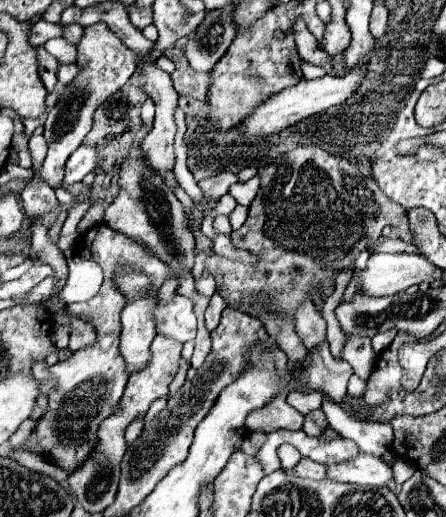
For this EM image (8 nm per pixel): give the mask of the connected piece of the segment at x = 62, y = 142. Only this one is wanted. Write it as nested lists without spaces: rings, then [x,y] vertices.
[[[106,23],[88,25],[88,29],[84,29],[84,35],[82,35],[80,43],[76,45],[76,49],[78,49],[76,65],[78,65],[80,73],[72,83],[68,83],[60,91],[58,101],[48,111],[46,123],[44,123],[48,155],[40,169],[40,175],[44,177],[44,181],[48,181],[50,187],[64,185],[64,181],[62,181],[64,165],[66,165],[70,153],[74,153],[74,149],[80,147],[82,139],[88,135],[88,129],[92,129],[92,113],[98,109],[98,105],[106,97],[116,93],[130,79],[128,75],[132,75],[136,69],[136,57],[132,55],[132,51],[126,45],[120,45],[120,39],[108,29]]]

